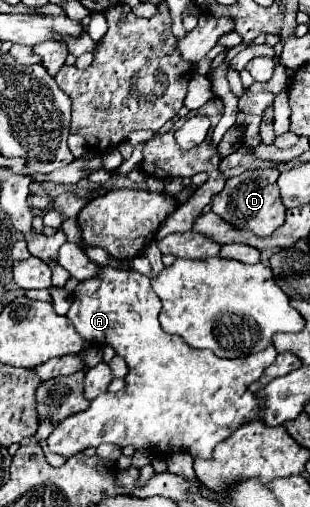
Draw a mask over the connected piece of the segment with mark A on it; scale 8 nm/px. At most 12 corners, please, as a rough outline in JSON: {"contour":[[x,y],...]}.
{"contour":[[103,266],[67,318],[111,344],[127,386],[47,438],[209,458],[261,420],[247,384],[278,352],[237,360],[163,332],[149,278]]}

